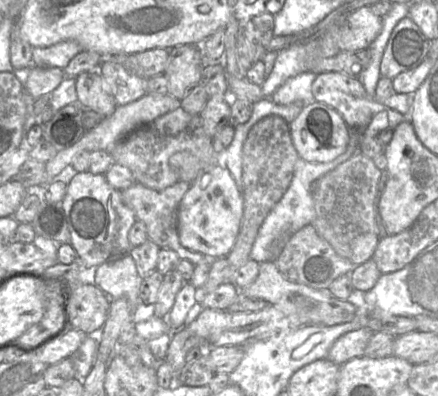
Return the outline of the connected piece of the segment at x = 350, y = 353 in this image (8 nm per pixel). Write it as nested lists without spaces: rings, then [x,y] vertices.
[[[360,328],[343,334],[333,343],[327,359],[337,365],[342,365],[353,358],[364,356],[373,333],[374,331],[369,328]]]

